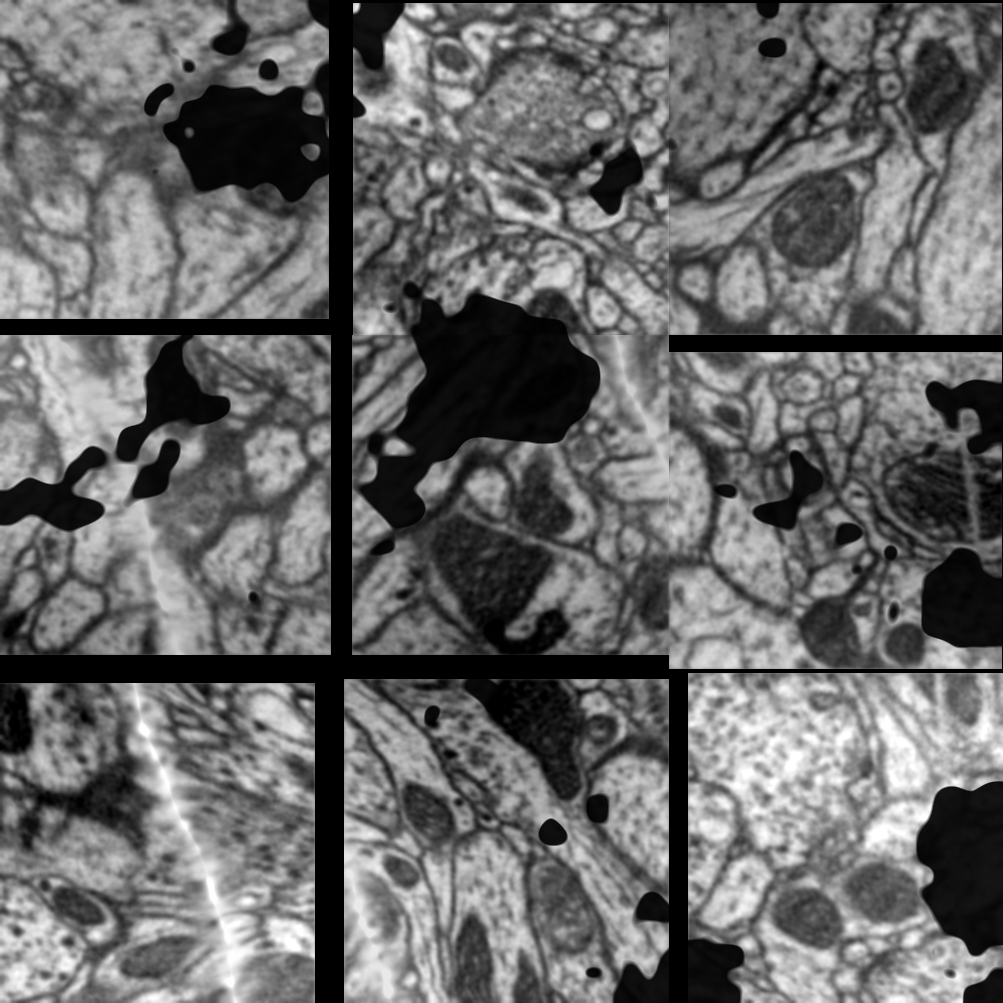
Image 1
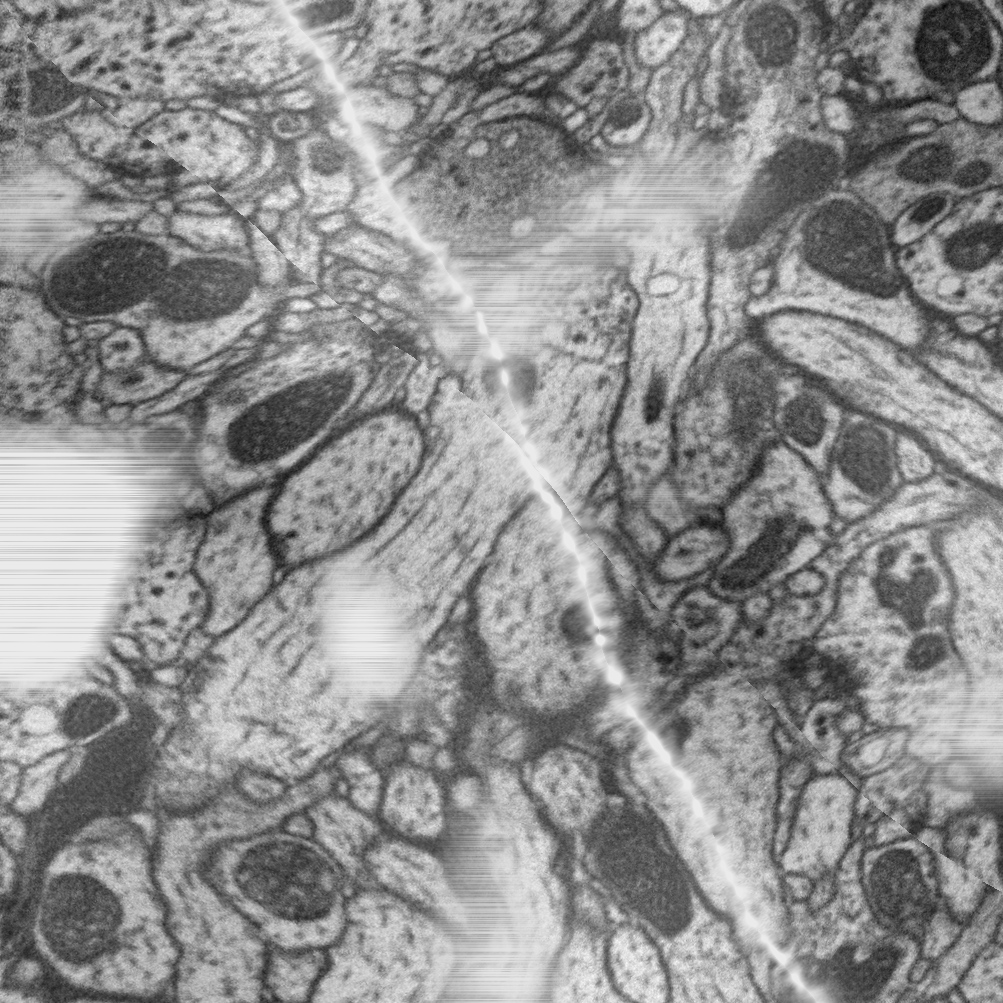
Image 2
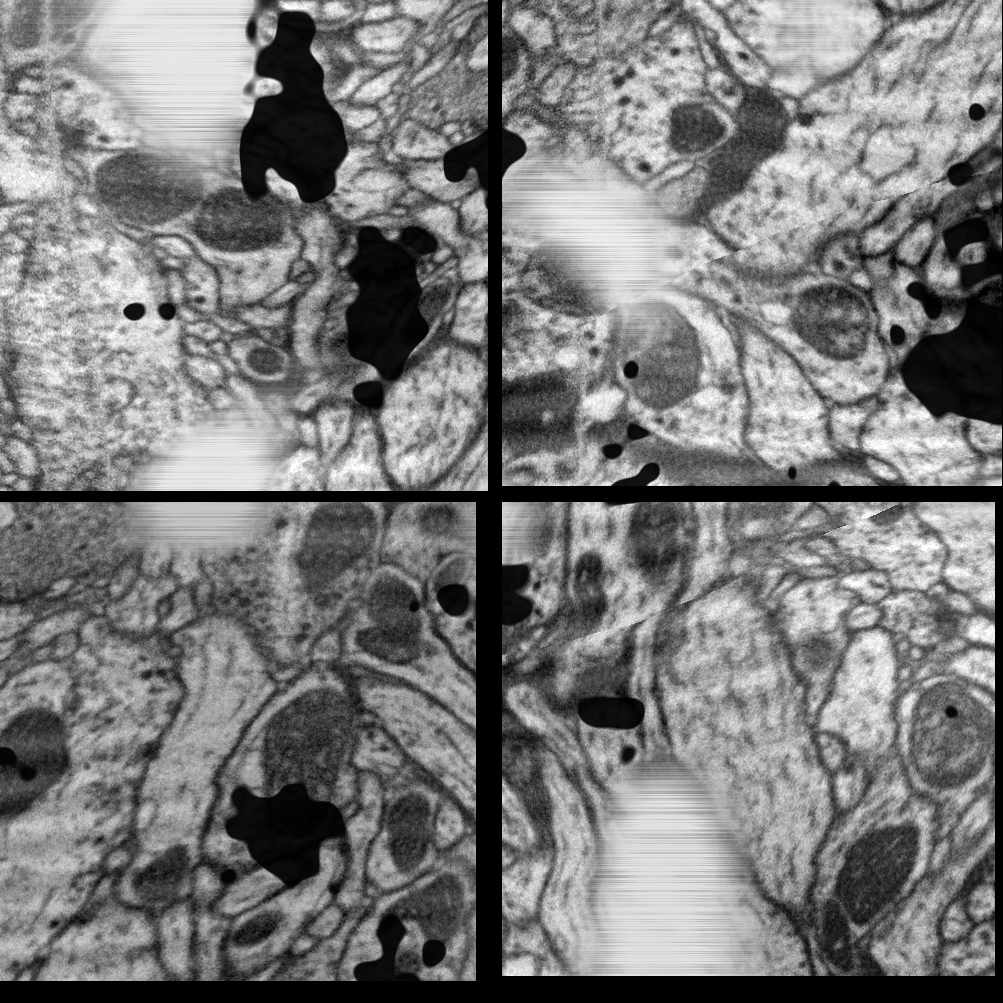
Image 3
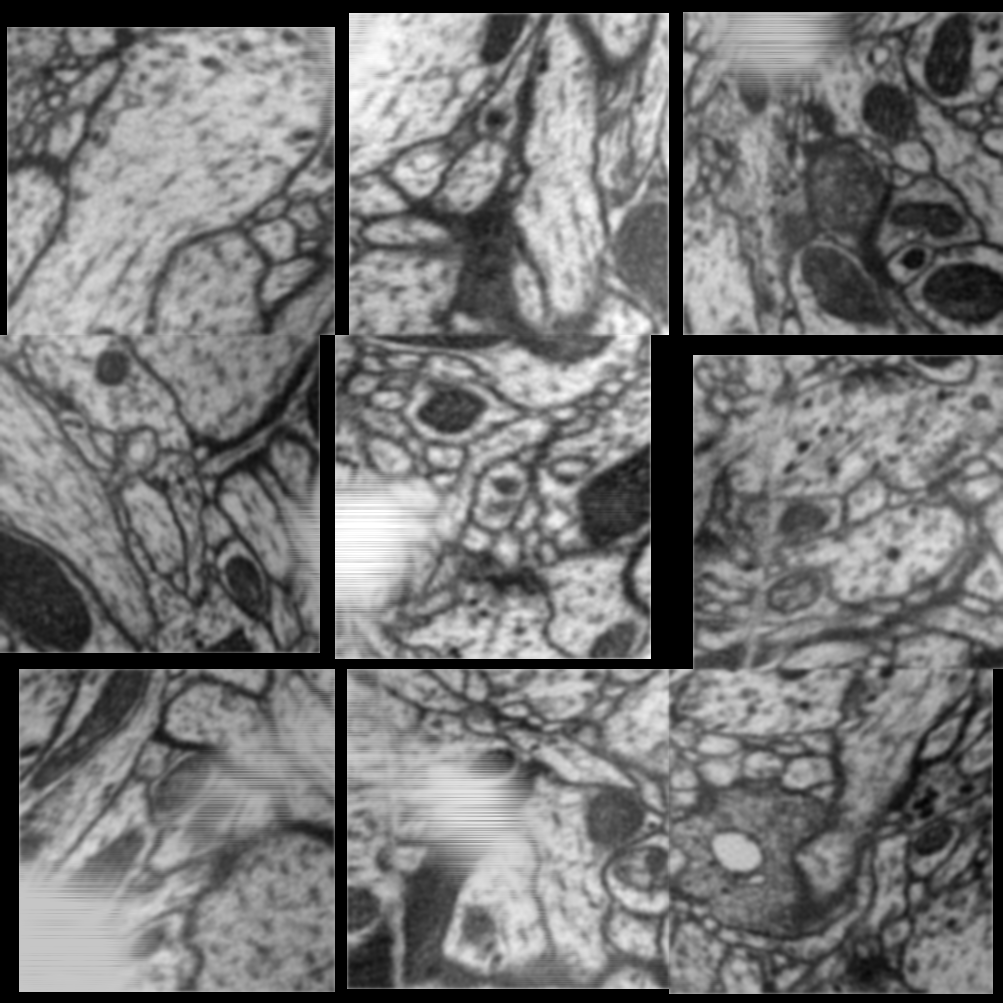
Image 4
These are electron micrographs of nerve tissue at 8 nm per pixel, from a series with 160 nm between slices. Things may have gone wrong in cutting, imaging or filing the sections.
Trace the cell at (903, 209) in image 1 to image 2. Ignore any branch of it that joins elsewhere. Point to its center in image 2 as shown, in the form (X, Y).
(819, 837)

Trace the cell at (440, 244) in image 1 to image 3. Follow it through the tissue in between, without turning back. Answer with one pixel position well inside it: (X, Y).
(136, 614)

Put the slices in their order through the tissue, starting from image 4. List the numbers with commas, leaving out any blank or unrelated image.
4, 2, 3, 1

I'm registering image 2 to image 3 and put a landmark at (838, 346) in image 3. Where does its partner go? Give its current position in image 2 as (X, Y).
(293, 905)

